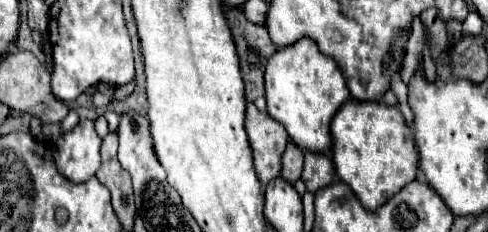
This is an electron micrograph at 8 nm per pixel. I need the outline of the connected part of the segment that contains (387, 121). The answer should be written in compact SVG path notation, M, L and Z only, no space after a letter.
M351 98L335 114L331 138L335 172L355 192L365 210L377 210L415 180L419 156L413 144L413 132L397 106L387 106L383 102L355 102L355 98Z

